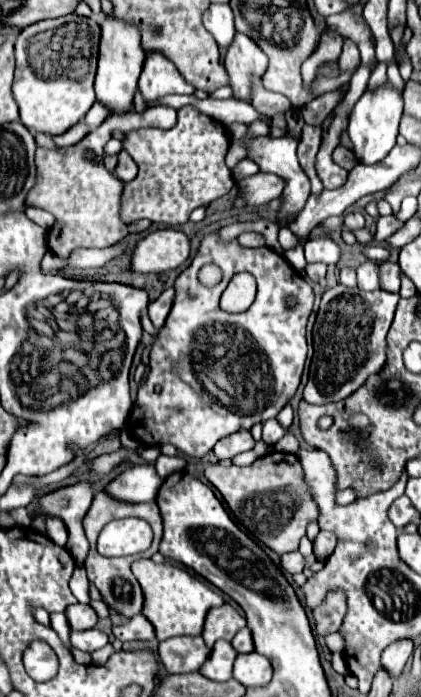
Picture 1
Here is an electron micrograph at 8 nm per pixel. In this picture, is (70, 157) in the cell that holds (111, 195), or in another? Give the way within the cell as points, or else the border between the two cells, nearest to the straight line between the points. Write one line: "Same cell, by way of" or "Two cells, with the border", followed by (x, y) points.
Same cell, by way of (94, 171)

